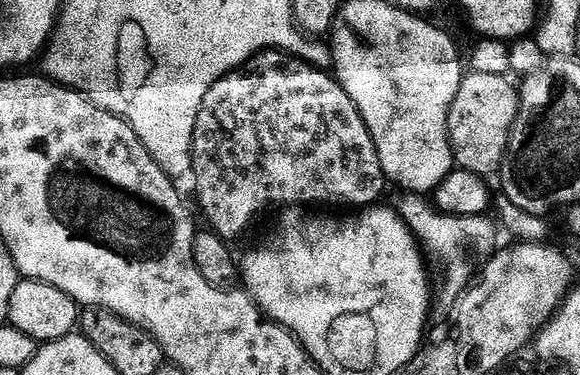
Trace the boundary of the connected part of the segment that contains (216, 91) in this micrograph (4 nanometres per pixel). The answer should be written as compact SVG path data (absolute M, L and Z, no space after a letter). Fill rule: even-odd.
M269 47L254 57L249 58L240 69L233 70L225 77L220 77L203 95L203 107L199 107L199 115L195 119L193 132L192 176L197 176L197 193L201 196L201 205L209 216L209 221L214 230L226 239L234 239L253 221L256 213L264 211L268 205L281 205L280 207L317 207L313 205L357 205L353 207L369 207L381 197L381 192L387 186L387 178L383 167L379 163L379 151L371 139L371 131L367 131L367 123L363 115L355 107L347 91L337 80L332 72L318 69L302 57L296 57L289 52L284 52L276 47Z

